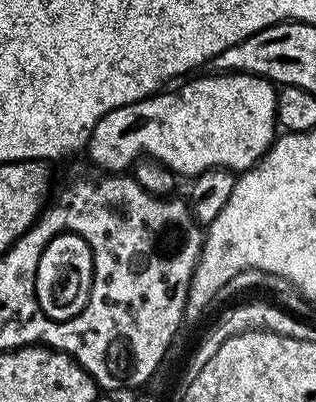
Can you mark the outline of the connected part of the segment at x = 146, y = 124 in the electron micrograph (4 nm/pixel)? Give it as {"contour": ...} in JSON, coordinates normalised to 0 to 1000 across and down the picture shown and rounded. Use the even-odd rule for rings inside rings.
{"contour":[[[665,179],[655,187],[655,194],[604,192],[589,199],[604,204],[579,201],[566,224],[528,221],[342,279],[342,289],[329,289],[316,308],[291,318],[278,356],[285,393],[310,410],[307,420],[323,428],[399,428],[443,393],[487,393],[563,438],[623,438],[652,423],[684,420],[763,428],[807,413],[848,381],[873,341],[880,236],[870,206],[826,194],[820,184]]]}

